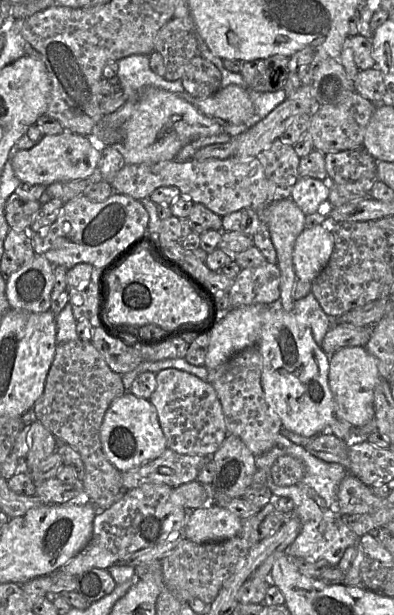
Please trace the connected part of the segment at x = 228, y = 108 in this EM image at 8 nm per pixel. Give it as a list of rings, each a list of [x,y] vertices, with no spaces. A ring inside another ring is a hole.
[[[231,84],[216,93],[195,99],[193,104],[202,114],[220,123],[243,124],[253,120],[255,107],[246,88]]]

